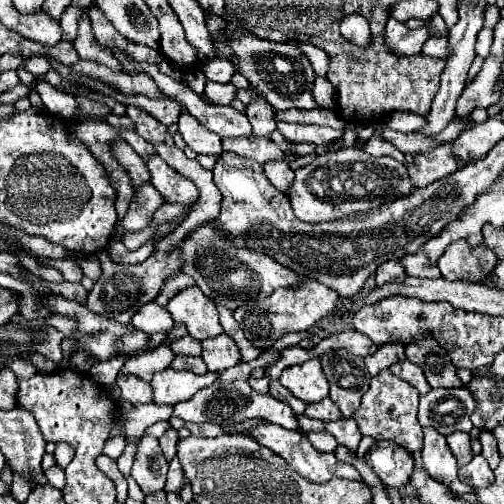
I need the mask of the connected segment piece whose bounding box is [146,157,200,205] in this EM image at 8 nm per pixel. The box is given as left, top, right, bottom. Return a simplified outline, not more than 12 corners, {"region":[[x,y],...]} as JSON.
{"region":[[160,157],[146,167],[168,203],[196,203],[196,185]]}

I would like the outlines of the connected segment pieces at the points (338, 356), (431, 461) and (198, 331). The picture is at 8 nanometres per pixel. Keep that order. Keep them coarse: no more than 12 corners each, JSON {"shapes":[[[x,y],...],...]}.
{"shapes":[[[328,351],[328,397],[352,417],[372,379],[364,359]],[[424,427],[424,469],[458,495],[474,489],[460,483],[446,437]],[[198,287],[166,309],[196,341],[224,333],[216,305]]]}

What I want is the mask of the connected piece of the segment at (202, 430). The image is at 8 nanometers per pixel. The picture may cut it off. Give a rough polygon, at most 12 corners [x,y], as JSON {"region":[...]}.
{"region":[[186,423],[192,435],[218,437],[226,433],[220,425]]}

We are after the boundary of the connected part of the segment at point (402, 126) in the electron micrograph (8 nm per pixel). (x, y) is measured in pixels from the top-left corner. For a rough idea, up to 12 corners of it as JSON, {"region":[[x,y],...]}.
{"region":[[392,111],[386,125],[400,133],[417,132],[426,119],[408,111]]}

